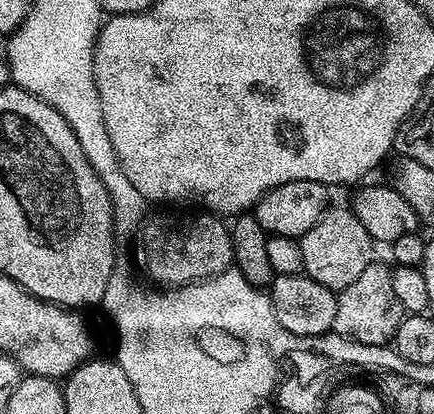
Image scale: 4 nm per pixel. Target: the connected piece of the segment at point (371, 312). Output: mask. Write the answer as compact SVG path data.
M374 260L353 283L339 291L332 333L342 334L344 338L353 338L363 344L384 346L392 343L395 332L407 313L395 296L391 285L392 275L393 271L388 265L385 267L381 260Z

